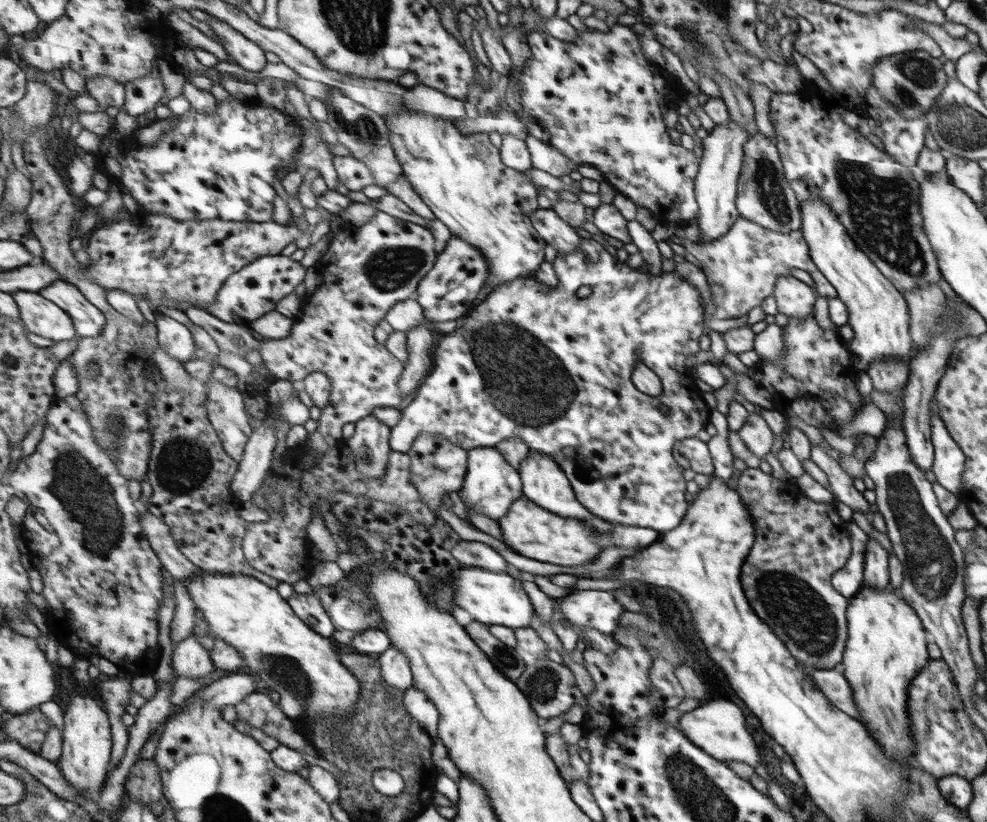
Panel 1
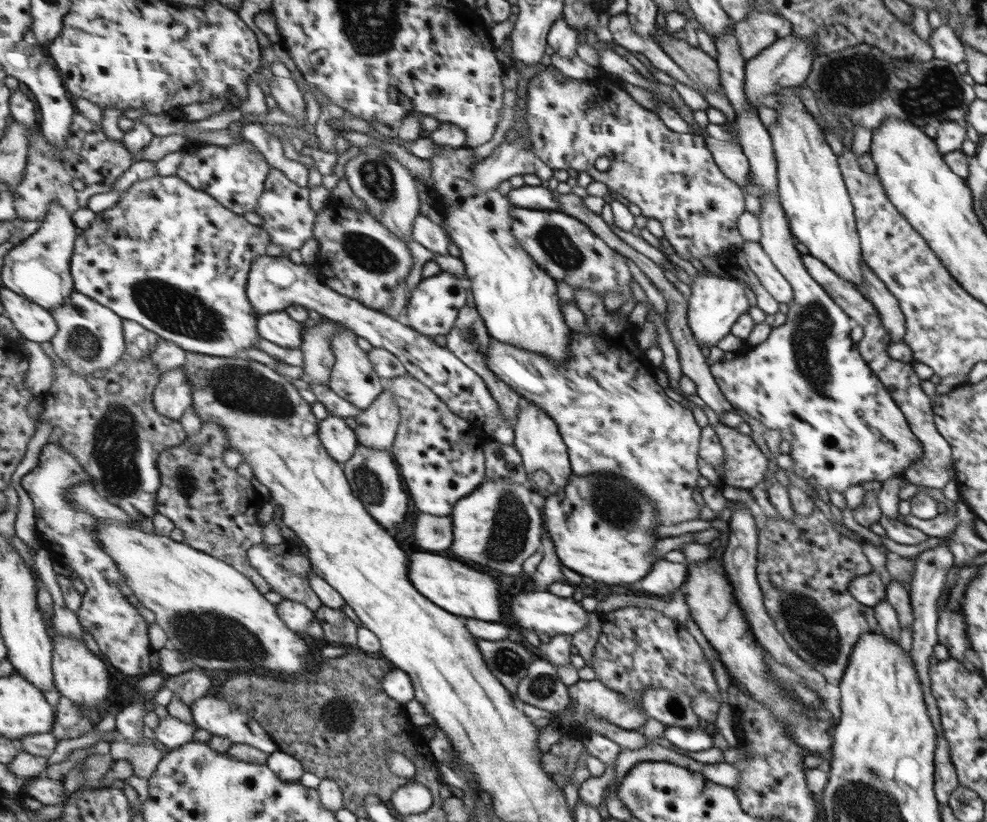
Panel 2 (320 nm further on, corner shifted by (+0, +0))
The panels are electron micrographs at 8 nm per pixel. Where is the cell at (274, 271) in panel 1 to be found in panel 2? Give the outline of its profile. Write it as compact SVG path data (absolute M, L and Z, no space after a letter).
M260 256L254 260L250 270L250 280L248 281L247 294L250 296L251 304L254 304L259 316L272 312L279 312L299 304L307 309L316 311L321 316L326 316L330 320L339 322L353 330L357 335L365 338L373 347L388 350L398 356L402 363L406 366L408 373L417 377L423 384L432 388L448 405L450 409L459 416L467 420L472 426L479 424L485 438L501 444L515 445L515 430L511 422L505 420L504 414L500 411L500 404L497 399L491 394L485 379L481 373L467 366L449 347L439 346L432 338L421 334L417 329L413 328L405 320L395 320L392 316L387 316L381 311L365 306L361 301L345 296L340 292L335 292L329 288L323 277L317 273L311 272L309 265L295 264L291 262L289 257Z

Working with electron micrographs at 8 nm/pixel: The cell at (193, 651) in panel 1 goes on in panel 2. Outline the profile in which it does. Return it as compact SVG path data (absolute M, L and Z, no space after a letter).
M209 692L194 702L191 710L199 729L228 738L233 744L250 744L269 755L279 750L273 737L252 714L239 712L223 697Z

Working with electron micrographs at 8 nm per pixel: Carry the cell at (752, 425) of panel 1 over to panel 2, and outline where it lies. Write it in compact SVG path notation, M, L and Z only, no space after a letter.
M722 423L715 424L712 429L719 440L723 452L724 483L721 486L750 490L759 488L763 480L767 480L767 464L771 464L771 456L767 458L757 446L757 442L749 435L739 434L734 428Z

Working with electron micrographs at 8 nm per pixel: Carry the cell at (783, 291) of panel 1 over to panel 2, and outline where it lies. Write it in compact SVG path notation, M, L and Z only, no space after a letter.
M747 241L743 252L747 266L759 280L759 284L778 303L789 303L793 299L793 289L786 281L786 277L775 268L766 251L757 241Z

